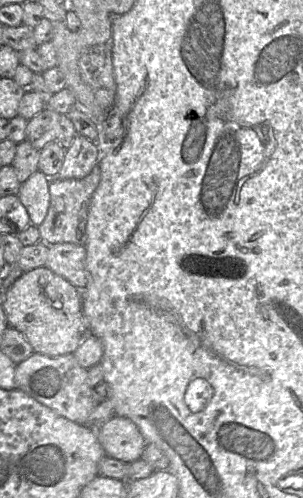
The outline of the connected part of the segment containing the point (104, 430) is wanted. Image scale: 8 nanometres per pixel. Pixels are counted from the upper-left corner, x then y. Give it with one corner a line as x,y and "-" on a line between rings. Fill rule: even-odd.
114,416
103,423
96,433
106,455
125,463
141,459
146,441
130,419

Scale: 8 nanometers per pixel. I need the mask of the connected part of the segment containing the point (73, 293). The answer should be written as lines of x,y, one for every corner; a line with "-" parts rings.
45,266
24,272
2,292
9,327
20,331
36,353
51,357
73,354
92,335
82,312
81,290

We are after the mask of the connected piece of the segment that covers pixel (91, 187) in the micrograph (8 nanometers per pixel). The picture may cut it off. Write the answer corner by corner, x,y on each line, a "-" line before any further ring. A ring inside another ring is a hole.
98,163
90,174
82,179
50,178
50,204
43,222
38,226
40,241
47,244
72,243
84,246
89,205
100,178
101,171

